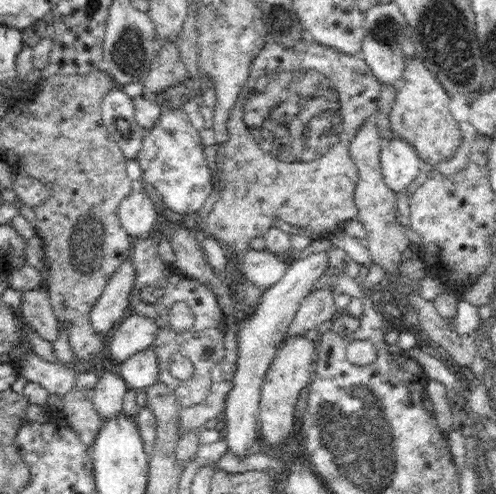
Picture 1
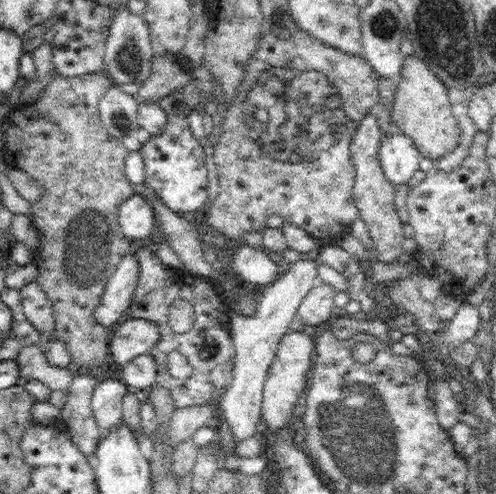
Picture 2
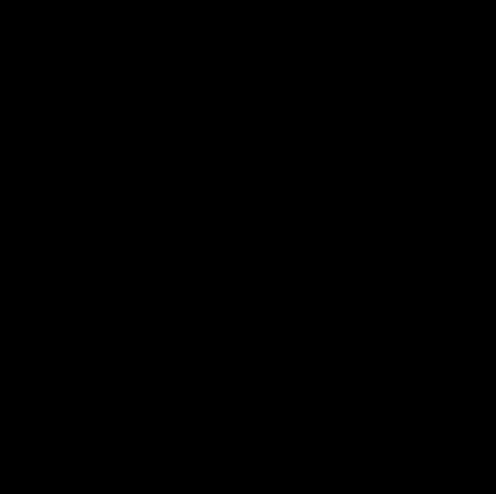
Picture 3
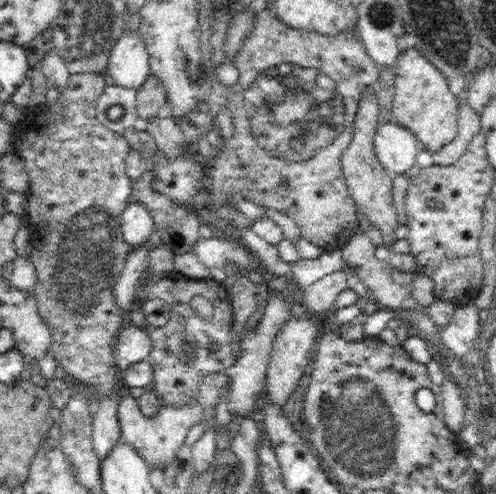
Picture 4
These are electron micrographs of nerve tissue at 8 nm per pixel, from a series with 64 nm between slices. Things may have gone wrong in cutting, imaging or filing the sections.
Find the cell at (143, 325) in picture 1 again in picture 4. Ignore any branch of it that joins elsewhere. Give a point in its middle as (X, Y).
(133, 345)

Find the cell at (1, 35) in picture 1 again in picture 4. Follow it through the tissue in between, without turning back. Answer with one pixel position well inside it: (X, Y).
(1, 68)

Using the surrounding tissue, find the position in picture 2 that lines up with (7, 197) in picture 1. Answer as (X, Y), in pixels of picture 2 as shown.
(7, 197)

